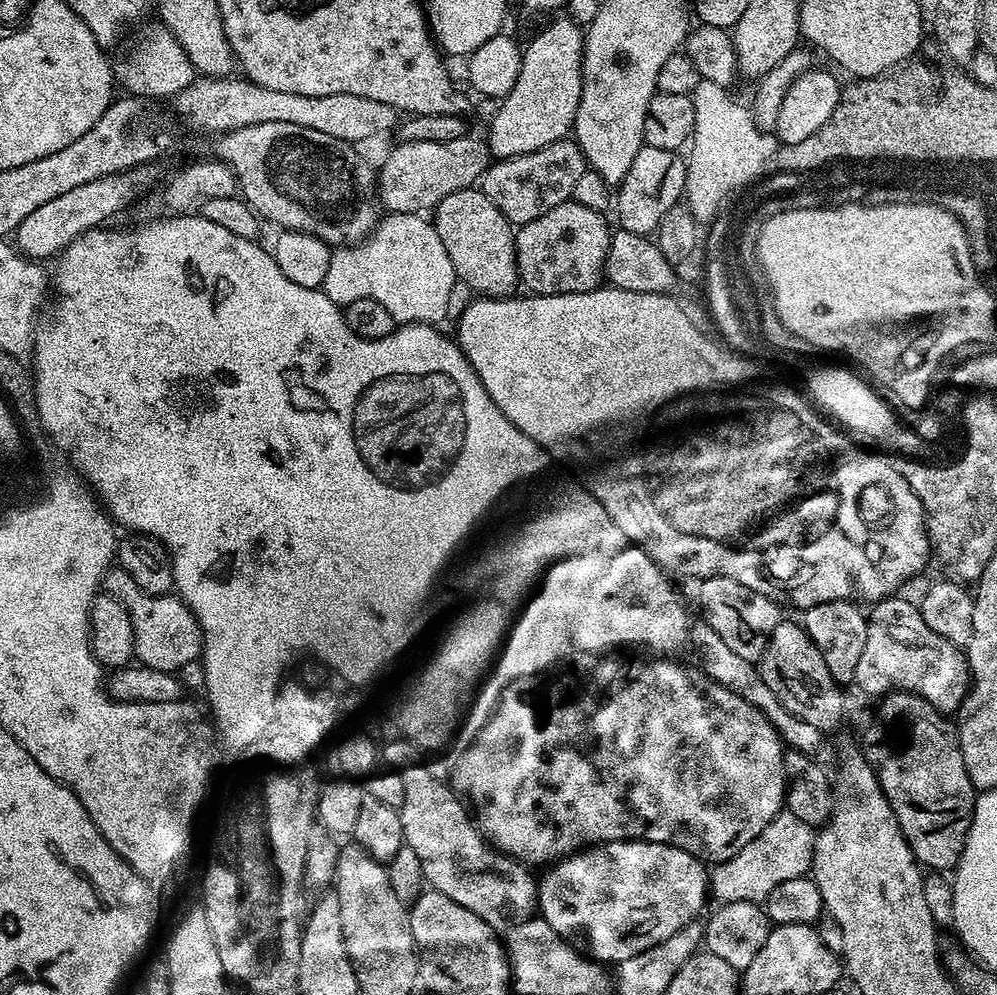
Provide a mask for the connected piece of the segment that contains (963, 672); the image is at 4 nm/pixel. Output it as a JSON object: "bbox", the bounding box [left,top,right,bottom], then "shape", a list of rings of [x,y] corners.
{"bbox":[854,598,972,714],"shape":[[[889,598],[878,600],[871,605],[867,613],[868,629],[866,630],[866,647],[862,650],[862,659],[858,662],[858,670],[854,681],[861,693],[867,688],[880,688],[885,694],[889,692],[913,692],[926,702],[930,702],[939,712],[952,714],[959,709],[961,702],[968,696],[972,687],[972,671],[968,669],[967,655],[961,645],[951,644],[942,634],[934,634],[930,626],[922,618],[919,607],[908,600]]]}

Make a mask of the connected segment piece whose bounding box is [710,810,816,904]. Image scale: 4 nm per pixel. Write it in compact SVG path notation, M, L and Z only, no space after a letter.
M781 810L754 838L754 842L748 843L744 849L738 850L734 858L726 862L715 865L710 872L710 892L713 897L717 896L720 904L729 904L730 902L764 902L776 886L787 882L792 878L799 876L808 876L812 868L812 859L816 853L816 832L802 818L794 818L794 814L787 810Z

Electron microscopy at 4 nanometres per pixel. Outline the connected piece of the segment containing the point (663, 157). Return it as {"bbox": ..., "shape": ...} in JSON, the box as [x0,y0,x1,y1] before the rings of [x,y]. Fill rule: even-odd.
{"bbox":[614,146,688,236],"shape":[[[658,146],[640,148],[614,196],[615,211],[620,211],[619,227],[642,236],[655,233],[664,220],[666,210],[681,203],[687,173],[688,165],[679,151],[658,150]]]}

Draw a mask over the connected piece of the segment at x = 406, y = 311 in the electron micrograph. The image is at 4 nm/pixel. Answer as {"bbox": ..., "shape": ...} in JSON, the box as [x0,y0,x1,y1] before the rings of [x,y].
{"bbox":[322,212,458,326],"shape":[[[414,212],[389,213],[359,243],[337,247],[322,285],[327,296],[341,306],[357,301],[358,298],[372,297],[376,302],[382,302],[395,323],[433,326],[439,325],[439,320],[447,314],[455,288],[458,288],[458,281],[454,262],[450,262],[446,246],[442,246],[442,238],[438,238],[435,223]]]}

